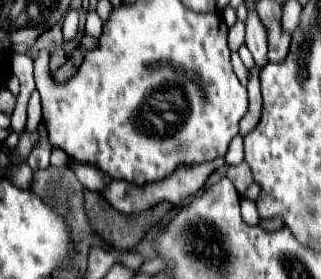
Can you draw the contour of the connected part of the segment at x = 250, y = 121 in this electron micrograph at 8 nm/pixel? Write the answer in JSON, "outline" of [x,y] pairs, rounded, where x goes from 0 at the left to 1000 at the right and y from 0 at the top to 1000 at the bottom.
{"outline":[[[798,240],[779,262],[779,297],[773,297],[773,405],[760,412],[760,434],[748,434],[748,477],[766,484],[773,462],[785,462],[785,448],[798,448],[798,434],[813,419],[816,341],[810,319],[810,240]]]}

